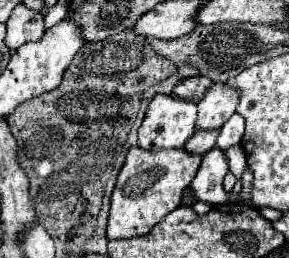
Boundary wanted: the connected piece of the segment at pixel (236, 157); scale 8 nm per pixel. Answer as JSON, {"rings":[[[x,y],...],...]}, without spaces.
{"rings":[[[237,145],[237,147],[231,147],[231,149],[225,149],[225,153],[227,153],[227,159],[229,159],[229,169],[231,169],[231,173],[233,173],[237,179],[241,179],[241,173],[243,173],[243,169],[245,169],[245,165],[247,165],[247,159],[245,159],[243,149]]]}

